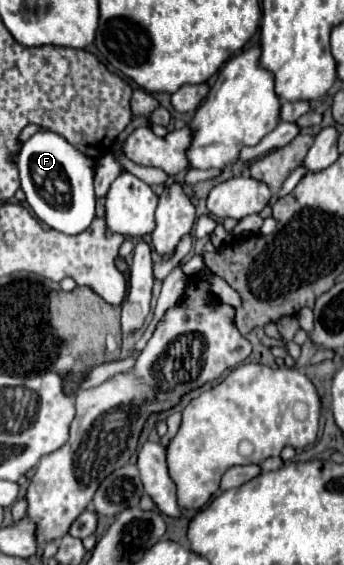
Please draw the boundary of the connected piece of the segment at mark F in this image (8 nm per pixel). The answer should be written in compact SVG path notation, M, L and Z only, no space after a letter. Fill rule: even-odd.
M35 132L23 144L17 156L17 168L27 204L49 228L75 236L91 226L95 218L93 160L79 154L79 150L75 150L63 136L51 132Z

